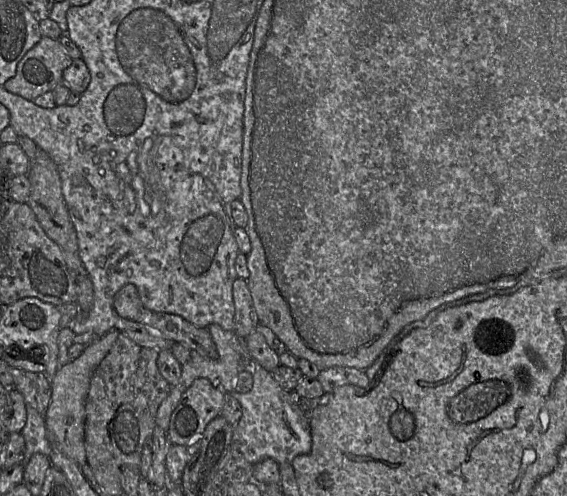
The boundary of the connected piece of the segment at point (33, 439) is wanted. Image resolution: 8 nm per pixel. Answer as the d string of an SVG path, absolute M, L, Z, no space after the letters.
M27 407L27 421L21 434L26 444L22 465L25 465L35 453L50 456L51 444L48 441L45 415L41 415L32 407Z

